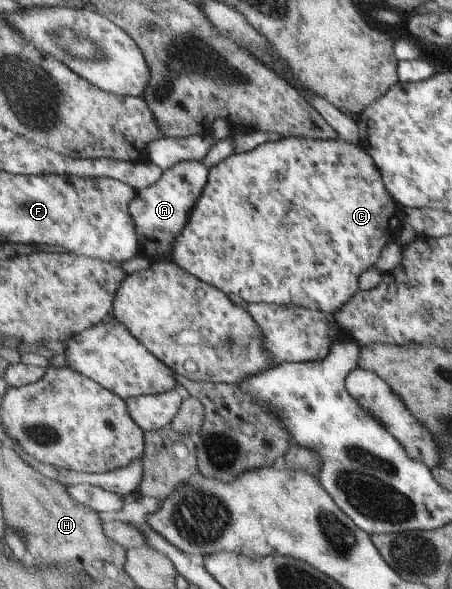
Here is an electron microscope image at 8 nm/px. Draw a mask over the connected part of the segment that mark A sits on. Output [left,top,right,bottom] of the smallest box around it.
[129,161,209,260]

